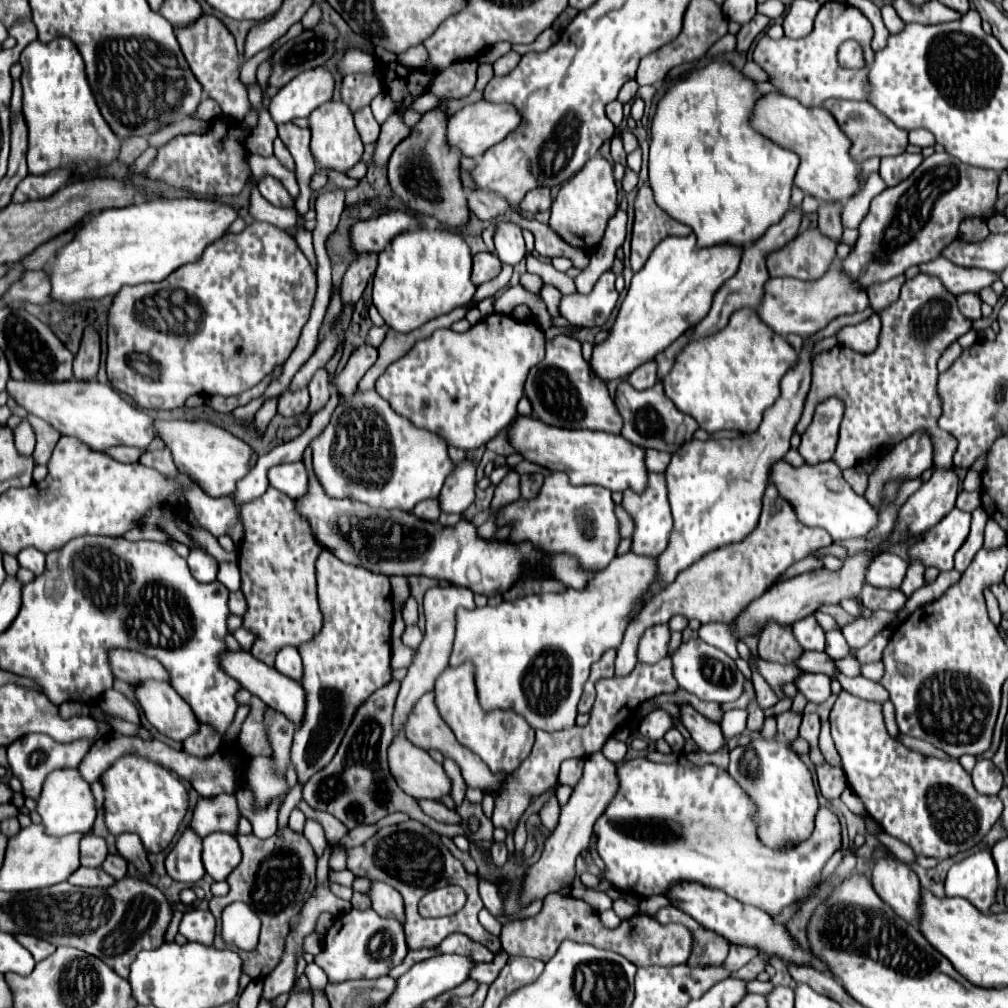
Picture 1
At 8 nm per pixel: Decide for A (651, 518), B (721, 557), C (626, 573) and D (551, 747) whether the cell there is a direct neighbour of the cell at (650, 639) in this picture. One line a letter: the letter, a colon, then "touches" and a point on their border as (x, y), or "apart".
A: apart
B: touches (641, 637)
C: apart
D: touches (654, 662)

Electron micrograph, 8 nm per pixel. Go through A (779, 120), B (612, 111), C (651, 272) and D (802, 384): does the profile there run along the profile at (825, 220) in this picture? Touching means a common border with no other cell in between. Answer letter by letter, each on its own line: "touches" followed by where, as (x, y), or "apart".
A: touches (831, 202)
B: apart
C: apart
D: apart

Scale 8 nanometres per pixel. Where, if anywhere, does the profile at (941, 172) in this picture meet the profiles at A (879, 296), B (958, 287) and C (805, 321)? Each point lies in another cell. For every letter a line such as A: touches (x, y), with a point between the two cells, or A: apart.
A: touches (885, 280)
B: touches (929, 260)
C: touches (842, 270)

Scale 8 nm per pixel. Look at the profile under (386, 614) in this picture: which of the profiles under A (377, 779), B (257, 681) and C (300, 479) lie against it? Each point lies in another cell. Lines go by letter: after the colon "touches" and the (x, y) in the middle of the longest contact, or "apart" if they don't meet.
A: touches (345, 732)
B: touches (306, 702)
C: apart

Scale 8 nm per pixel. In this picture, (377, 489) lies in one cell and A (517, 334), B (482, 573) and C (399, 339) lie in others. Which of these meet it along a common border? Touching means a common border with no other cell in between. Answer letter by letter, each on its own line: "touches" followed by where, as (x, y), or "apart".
A: touches (408, 418)
B: touches (347, 497)
C: touches (366, 389)

